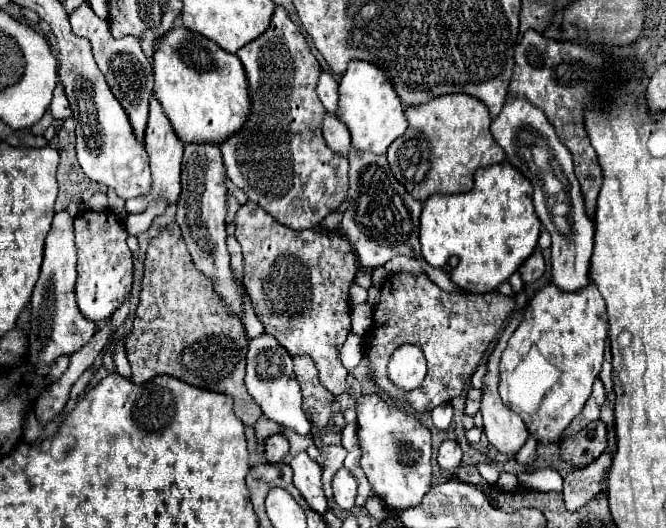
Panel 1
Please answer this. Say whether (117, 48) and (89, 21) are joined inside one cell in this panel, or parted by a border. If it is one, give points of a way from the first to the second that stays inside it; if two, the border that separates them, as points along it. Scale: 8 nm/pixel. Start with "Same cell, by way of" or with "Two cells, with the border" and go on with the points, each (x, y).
Same cell, by way of (116, 48), (101, 26)

